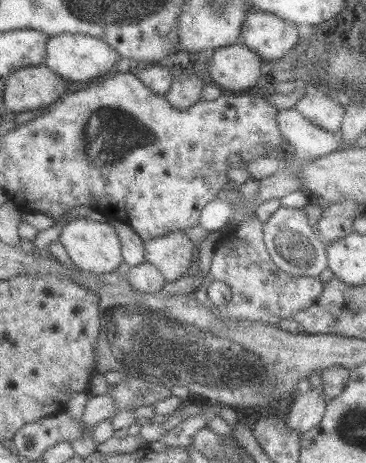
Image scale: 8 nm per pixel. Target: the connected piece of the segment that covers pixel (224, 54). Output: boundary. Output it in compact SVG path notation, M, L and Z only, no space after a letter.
M244 44L214 50L207 64L213 84L222 92L259 89L265 73L265 61Z

